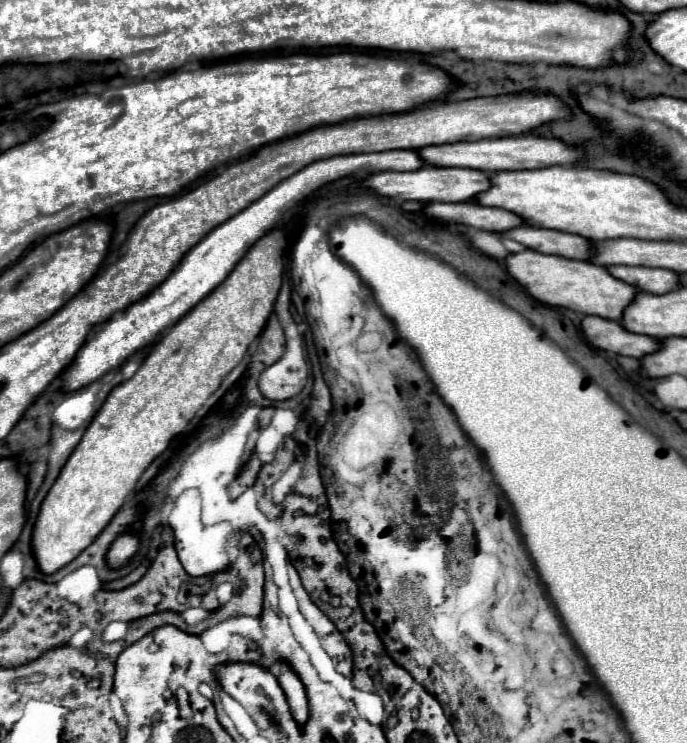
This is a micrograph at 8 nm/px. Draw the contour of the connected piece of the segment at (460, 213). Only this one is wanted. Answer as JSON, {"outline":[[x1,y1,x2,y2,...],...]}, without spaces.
{"outline":[[454,202,454,204,426,204,422,214,444,222,444,224,464,224,488,232,504,232,524,224,516,214,502,208,488,208,474,202]]}

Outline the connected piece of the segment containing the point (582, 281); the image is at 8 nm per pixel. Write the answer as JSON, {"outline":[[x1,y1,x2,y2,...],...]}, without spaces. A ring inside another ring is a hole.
{"outline":[[522,250,518,254,506,256,506,268,510,276,516,278,536,300,608,320,620,320,622,310,636,294,634,286,610,276,604,266,594,266,586,260,570,260,562,256,546,256,534,250]]}

